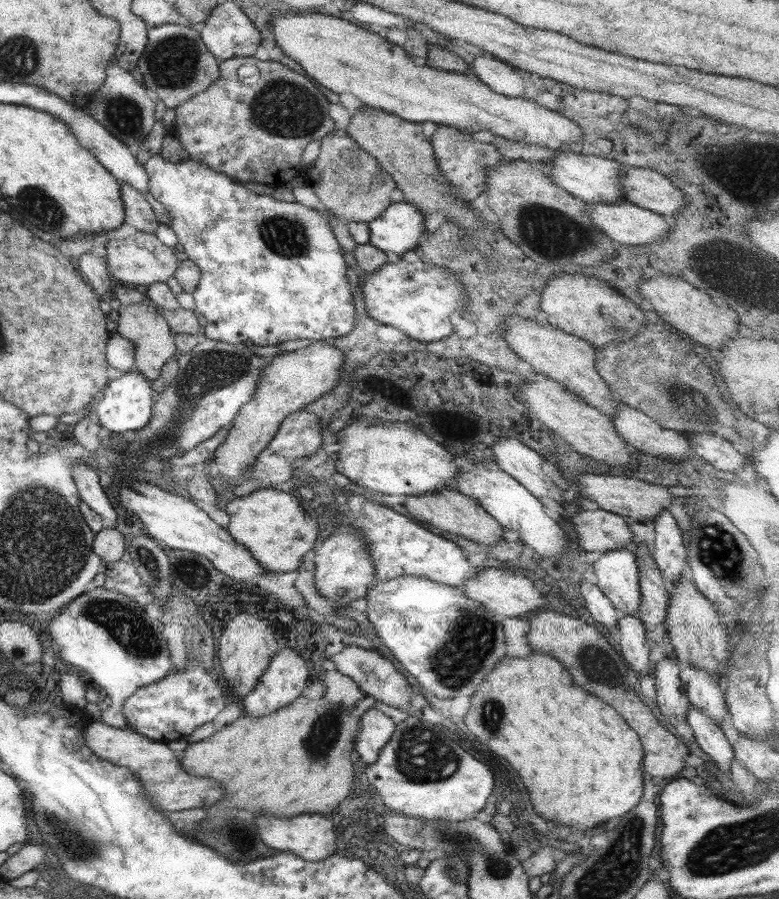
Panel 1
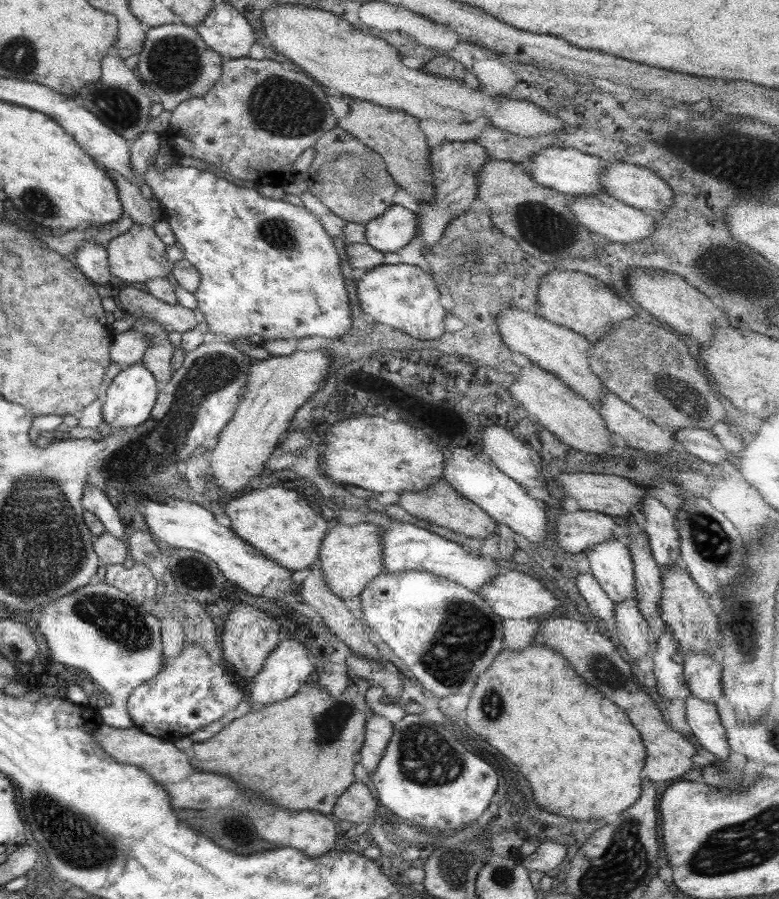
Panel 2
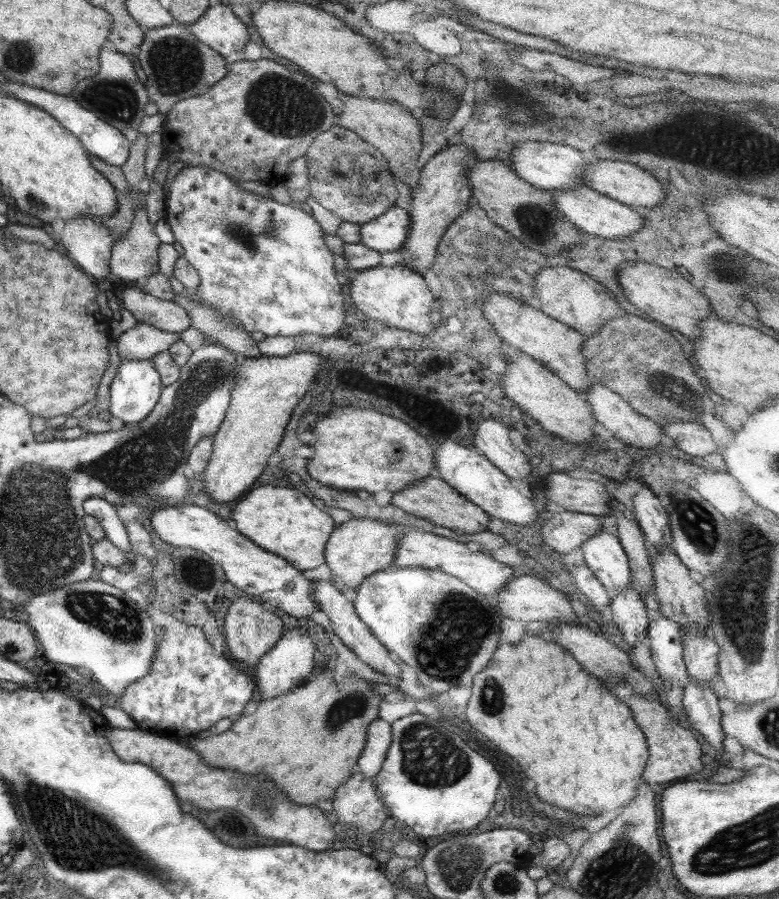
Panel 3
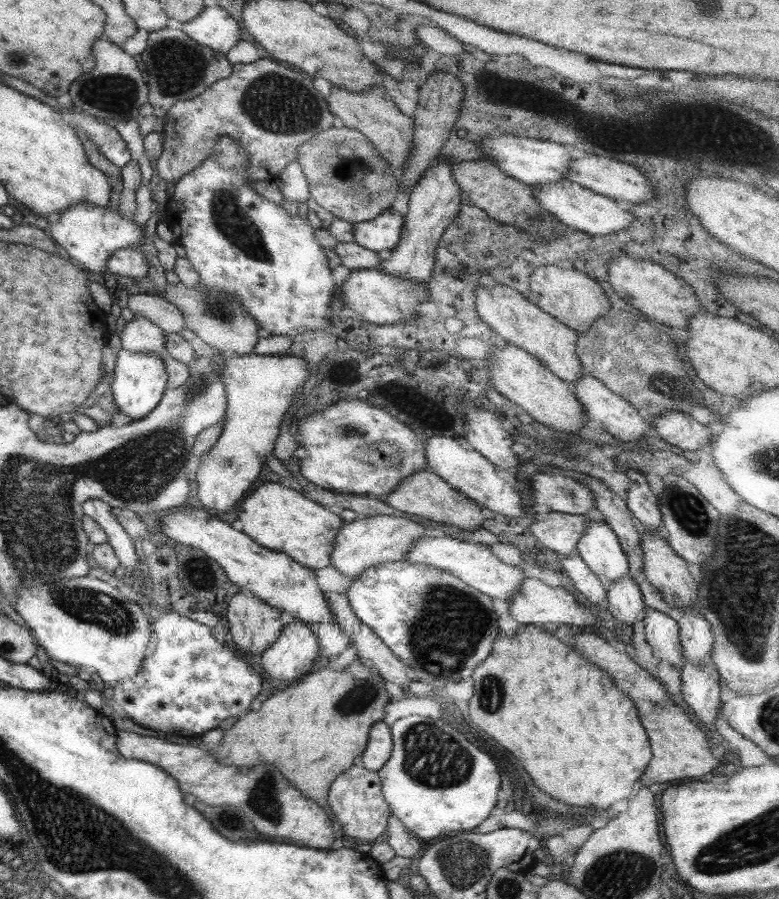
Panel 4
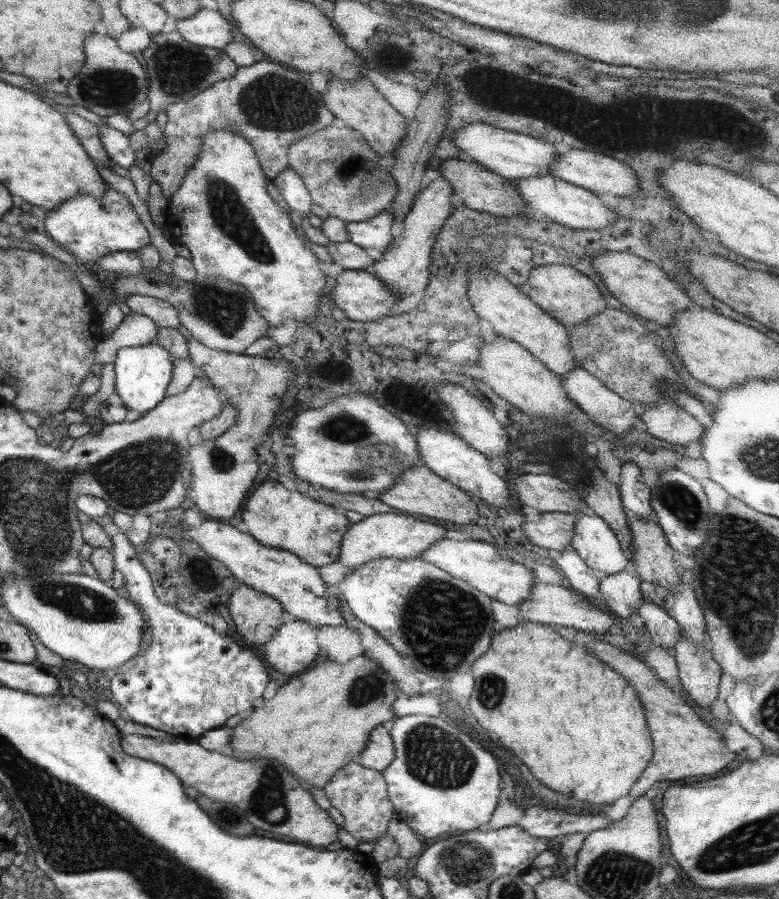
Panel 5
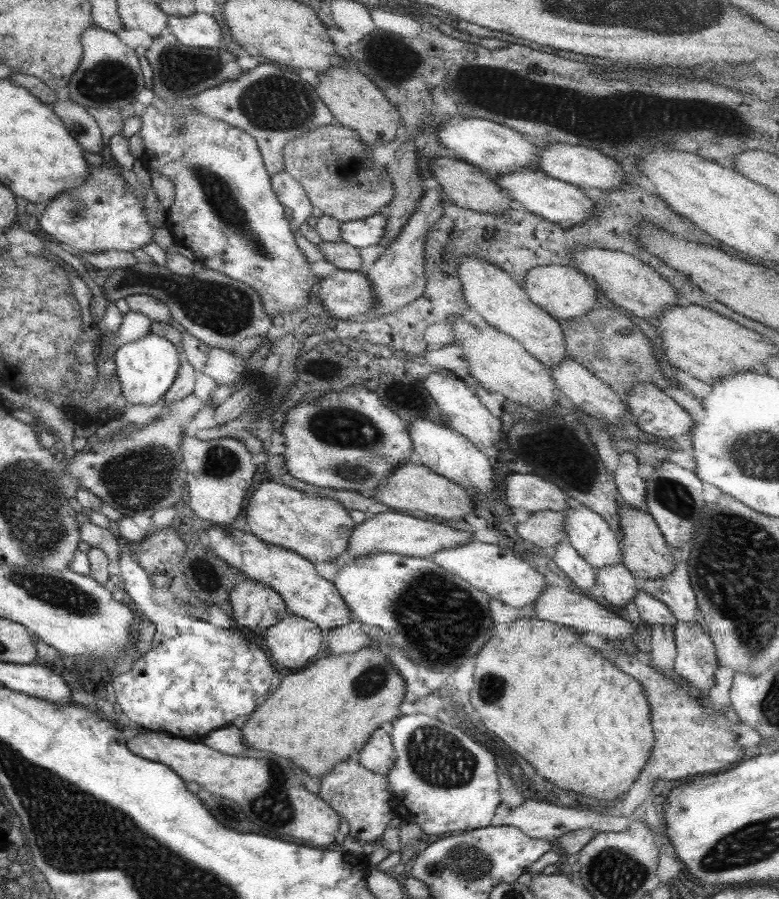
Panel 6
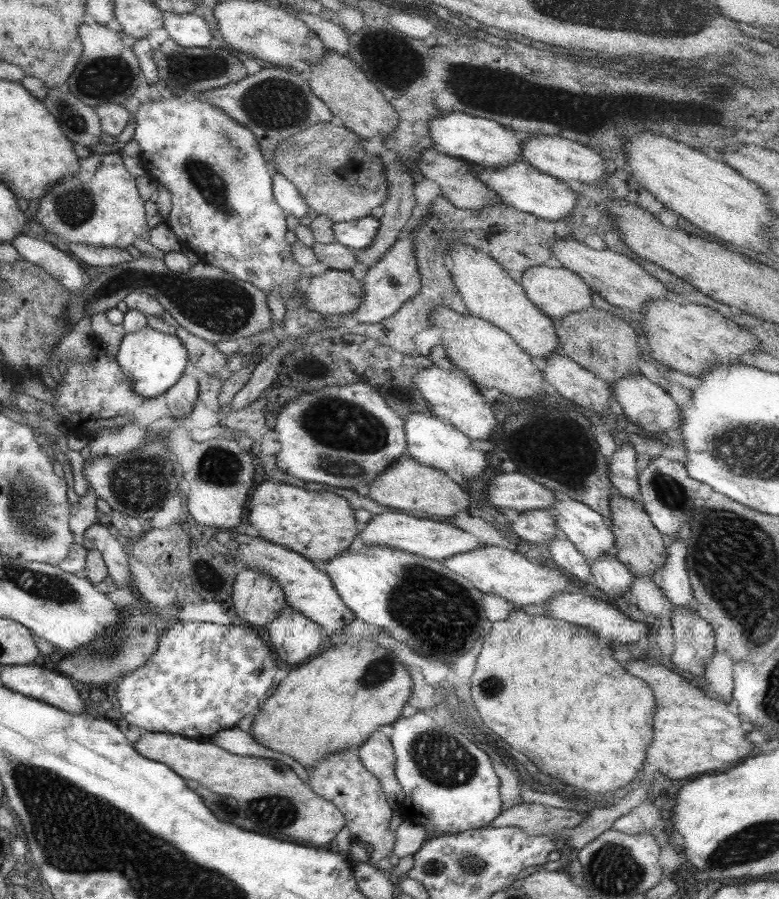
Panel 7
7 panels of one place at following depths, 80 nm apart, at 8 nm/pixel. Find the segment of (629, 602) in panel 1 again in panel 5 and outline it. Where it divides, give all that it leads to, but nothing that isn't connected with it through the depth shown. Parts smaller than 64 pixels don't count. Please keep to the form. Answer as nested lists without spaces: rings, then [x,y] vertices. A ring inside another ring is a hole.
[[[578,513],[573,526],[570,547],[589,568],[599,570],[606,576],[629,568],[626,552],[618,543],[615,533],[599,516]]]

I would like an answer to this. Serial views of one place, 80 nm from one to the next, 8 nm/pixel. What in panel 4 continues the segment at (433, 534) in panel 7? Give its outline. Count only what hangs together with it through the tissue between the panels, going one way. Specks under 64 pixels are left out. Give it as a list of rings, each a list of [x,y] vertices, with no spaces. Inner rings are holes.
[[[391,515],[357,518],[339,527],[332,542],[329,564],[343,576],[355,580],[366,568],[375,564],[403,561],[415,539],[434,532],[436,530],[433,526],[419,526],[405,518],[395,518]]]

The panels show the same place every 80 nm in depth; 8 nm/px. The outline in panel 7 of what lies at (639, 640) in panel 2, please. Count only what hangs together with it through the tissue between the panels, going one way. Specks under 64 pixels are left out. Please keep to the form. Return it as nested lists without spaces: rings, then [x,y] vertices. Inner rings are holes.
[[[604,554],[597,560],[591,560],[590,581],[592,588],[599,588],[609,600],[622,604],[622,596],[630,589],[633,575],[613,555]]]

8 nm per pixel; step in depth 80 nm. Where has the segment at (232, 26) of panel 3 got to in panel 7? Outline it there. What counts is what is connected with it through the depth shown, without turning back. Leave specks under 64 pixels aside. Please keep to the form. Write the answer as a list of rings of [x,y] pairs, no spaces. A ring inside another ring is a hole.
[[[162,11],[162,27],[178,46],[183,48],[211,47],[212,38],[207,21],[193,13],[176,15]]]

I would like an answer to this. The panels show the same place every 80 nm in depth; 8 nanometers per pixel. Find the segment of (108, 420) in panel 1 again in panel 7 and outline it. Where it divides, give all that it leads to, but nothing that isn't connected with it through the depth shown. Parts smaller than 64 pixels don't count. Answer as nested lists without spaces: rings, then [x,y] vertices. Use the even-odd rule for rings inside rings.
[[[144,326],[137,332],[124,335],[114,358],[125,376],[125,381],[129,383],[130,390],[141,398],[149,399],[162,395],[181,378],[186,352],[175,335],[163,334]]]

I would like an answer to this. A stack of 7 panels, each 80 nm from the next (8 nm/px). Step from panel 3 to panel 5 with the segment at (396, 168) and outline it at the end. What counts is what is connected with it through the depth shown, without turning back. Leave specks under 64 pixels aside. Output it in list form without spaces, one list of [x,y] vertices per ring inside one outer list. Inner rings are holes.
[[[360,76],[353,82],[343,82],[338,78],[329,78],[326,87],[322,101],[335,118],[343,121],[345,128],[356,130],[379,156],[389,152],[392,152],[394,157],[397,155],[397,150],[406,135],[408,120],[377,92],[369,79]]]

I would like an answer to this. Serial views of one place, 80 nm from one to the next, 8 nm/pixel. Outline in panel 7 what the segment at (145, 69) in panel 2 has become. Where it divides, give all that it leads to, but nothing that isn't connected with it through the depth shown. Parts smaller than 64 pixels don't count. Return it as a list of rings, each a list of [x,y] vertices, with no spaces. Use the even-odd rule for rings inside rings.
[[[171,37],[161,42],[157,50],[152,50],[151,60],[155,63],[157,80],[161,80],[172,95],[204,93],[237,82],[248,75],[240,59],[230,49],[225,50],[219,45],[183,48],[173,42]]]

